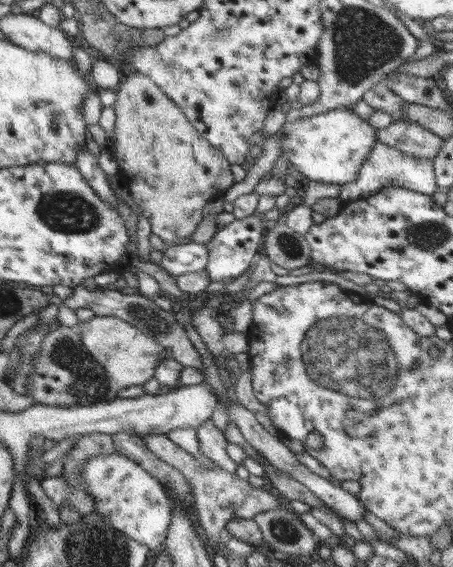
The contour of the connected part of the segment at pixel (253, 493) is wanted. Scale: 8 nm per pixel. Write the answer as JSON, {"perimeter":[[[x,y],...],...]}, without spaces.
{"perimeter":[[[147,434],[140,435],[145,442],[147,448],[159,459],[165,461],[169,465],[179,470],[183,477],[191,484],[192,492],[195,496],[195,516],[197,522],[201,525],[201,532],[208,540],[210,549],[214,551],[214,546],[219,543],[219,535],[225,530],[227,522],[230,519],[251,519],[257,513],[264,511],[277,511],[277,509],[286,509],[291,512],[291,508],[280,497],[271,495],[261,487],[251,485],[248,480],[243,480],[236,474],[231,475],[221,467],[213,467],[213,469],[203,469],[199,465],[199,461],[191,453],[187,453],[184,449],[175,444],[167,435]]]}

